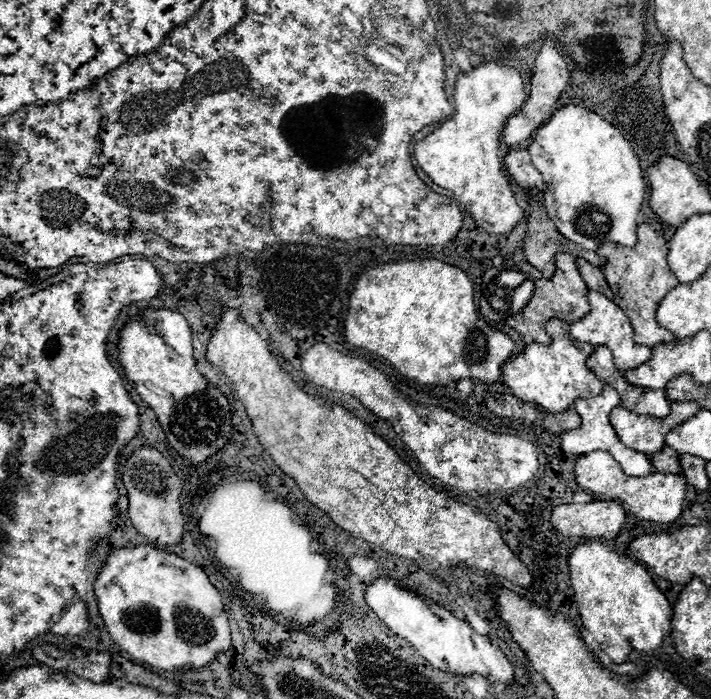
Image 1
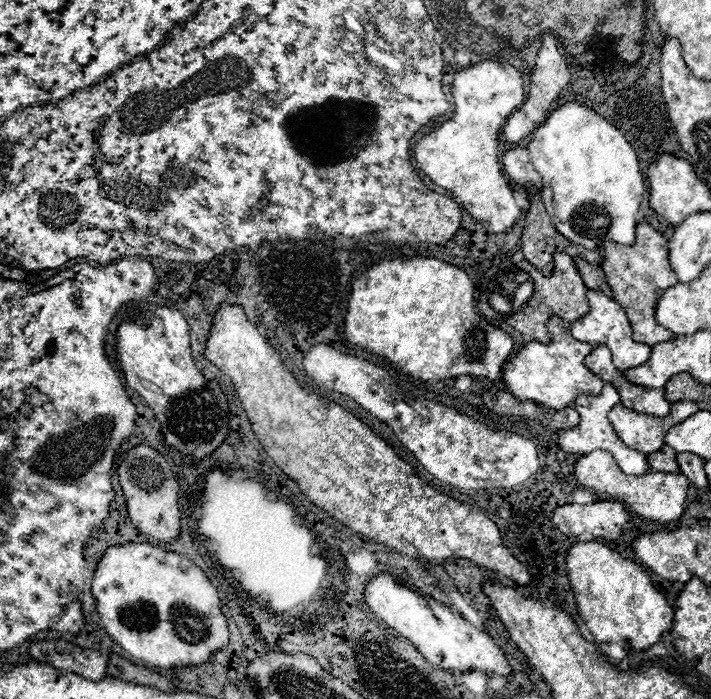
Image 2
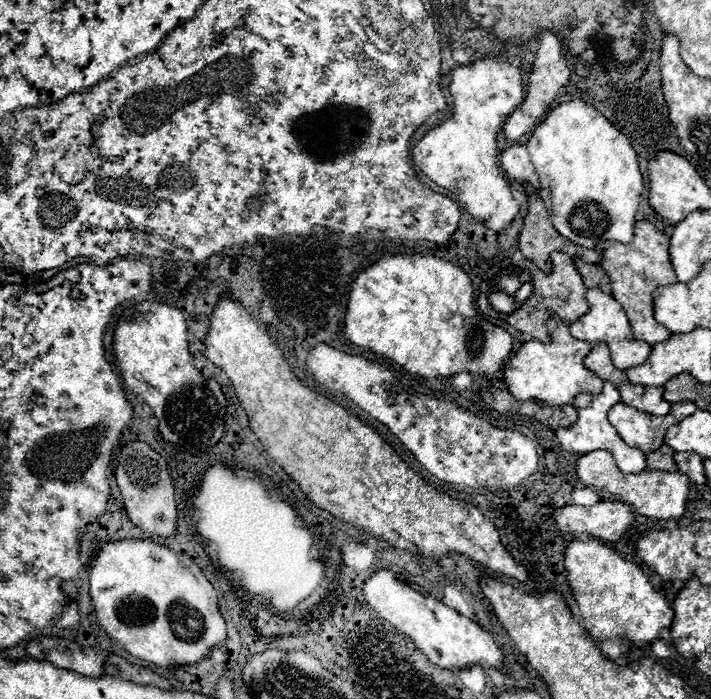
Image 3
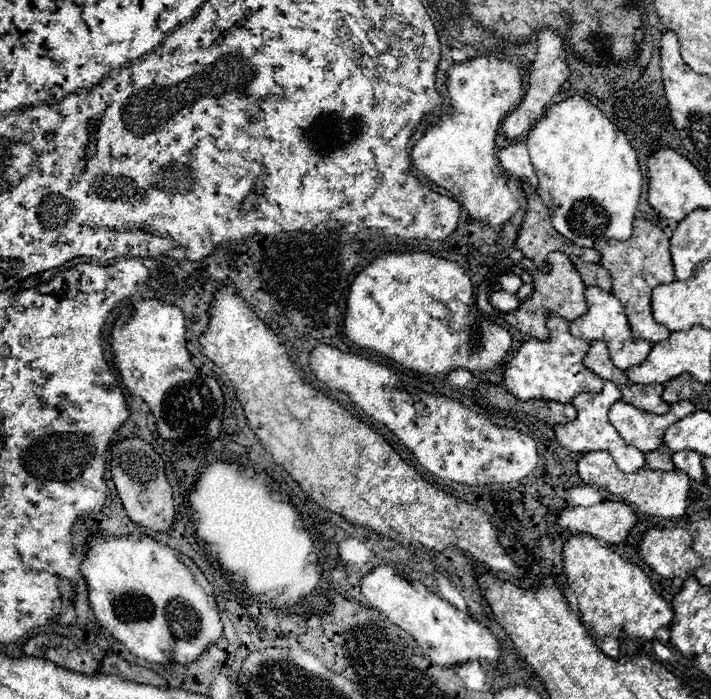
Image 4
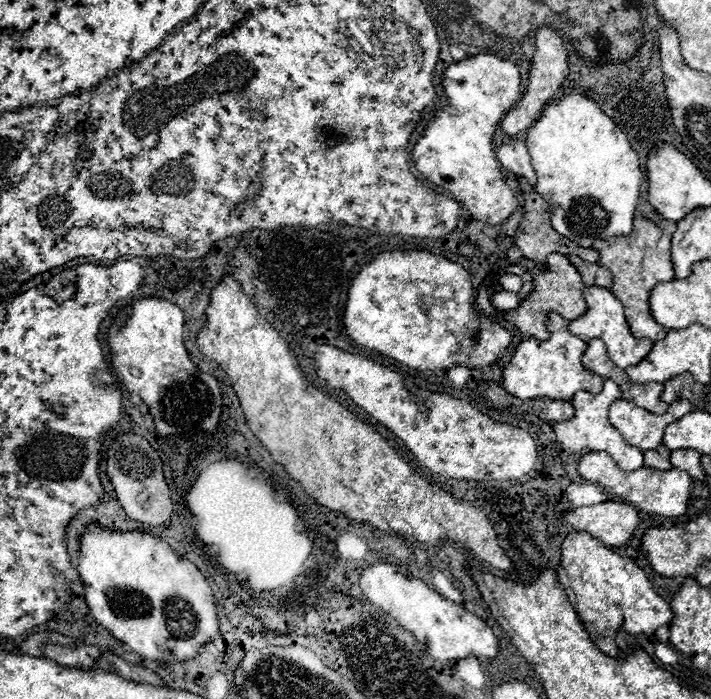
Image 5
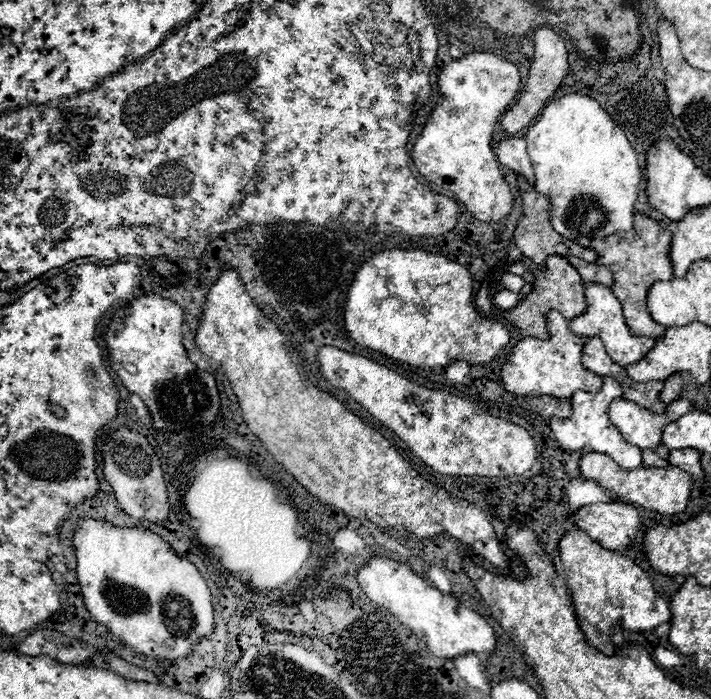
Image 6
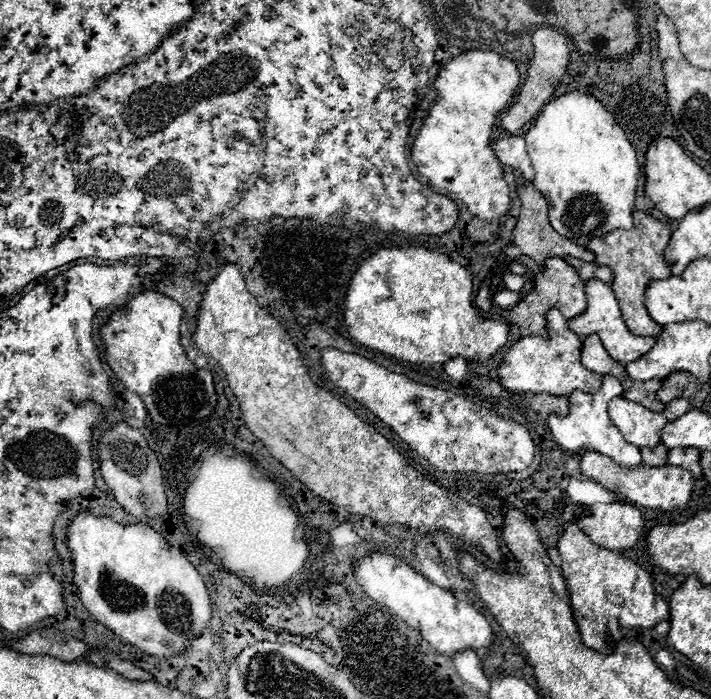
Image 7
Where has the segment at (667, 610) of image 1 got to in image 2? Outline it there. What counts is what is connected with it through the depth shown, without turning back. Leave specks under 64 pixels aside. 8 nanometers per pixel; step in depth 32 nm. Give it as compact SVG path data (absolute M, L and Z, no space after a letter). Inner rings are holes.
M574 542L566 552L566 568L586 628L594 636L600 652L614 662L626 656L622 650L626 644L636 650L648 650L670 630L674 610L650 584L650 576L632 560L622 558L600 542Z

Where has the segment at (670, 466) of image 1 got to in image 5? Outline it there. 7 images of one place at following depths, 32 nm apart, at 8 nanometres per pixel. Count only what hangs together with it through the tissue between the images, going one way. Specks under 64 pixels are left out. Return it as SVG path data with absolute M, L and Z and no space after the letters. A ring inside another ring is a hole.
M662 444L660 448L656 450L646 450L642 452L644 454L644 466L650 466L650 468L660 468L660 470L666 470L670 468L670 450Z

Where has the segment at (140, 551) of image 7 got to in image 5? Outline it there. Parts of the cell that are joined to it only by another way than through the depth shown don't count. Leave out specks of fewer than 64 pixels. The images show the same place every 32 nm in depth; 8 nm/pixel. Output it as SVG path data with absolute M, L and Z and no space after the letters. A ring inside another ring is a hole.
M88 522L78 536L78 574L84 584L86 604L106 630L110 630L120 642L132 648L148 660L188 660L204 642L210 642L218 634L218 618L212 590L202 572L186 558L180 558L176 550L164 540L142 530L110 530L100 522Z

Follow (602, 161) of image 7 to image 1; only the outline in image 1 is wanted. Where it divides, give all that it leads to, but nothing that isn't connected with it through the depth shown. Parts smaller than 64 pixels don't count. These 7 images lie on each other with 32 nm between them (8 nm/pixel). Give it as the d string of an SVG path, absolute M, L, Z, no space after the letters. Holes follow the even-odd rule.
M568 104L534 132L528 152L546 184L544 206L562 236L588 250L596 250L602 242L636 244L636 216L646 184L638 156L620 130L596 112Z

